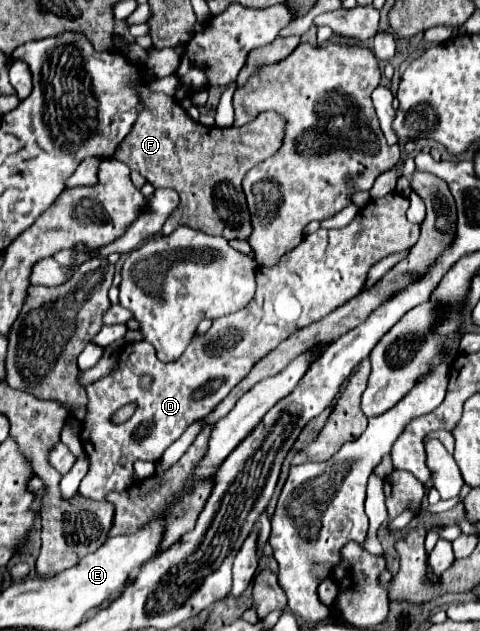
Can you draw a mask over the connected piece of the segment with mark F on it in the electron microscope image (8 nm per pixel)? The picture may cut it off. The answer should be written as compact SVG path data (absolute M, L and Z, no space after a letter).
M139 87L139 101L143 109L137 123L113 157L127 163L133 171L139 171L155 189L171 187L179 193L181 203L163 225L163 235L171 235L175 227L187 225L207 235L221 235L227 241L247 241L253 227L249 223L249 209L241 189L241 179L251 167L275 155L279 145L283 145L283 115L265 111L249 125L219 129L193 121L169 95L143 91L143 87Z

